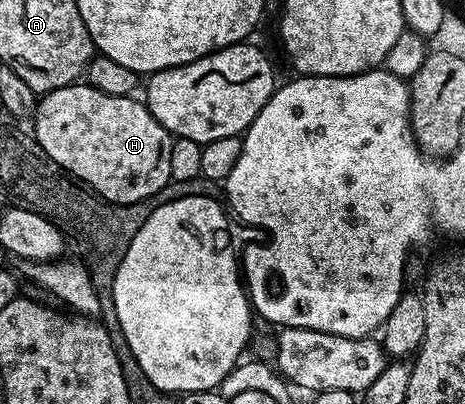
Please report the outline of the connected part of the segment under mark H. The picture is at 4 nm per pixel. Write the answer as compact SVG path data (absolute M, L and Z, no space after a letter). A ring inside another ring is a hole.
M86 82L68 84L59 90L44 93L37 101L37 111L32 117L32 135L37 144L59 166L66 168L82 184L93 189L98 196L112 204L137 203L155 194L170 182L171 146L174 137L151 114L151 110L140 99L132 95L105 94Z

